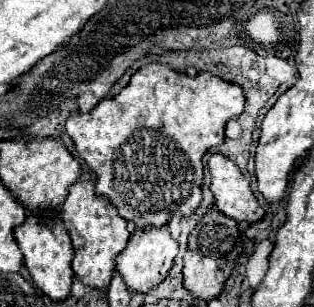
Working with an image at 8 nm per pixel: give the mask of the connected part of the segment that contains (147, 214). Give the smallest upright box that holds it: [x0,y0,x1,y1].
[65,63,245,229]

